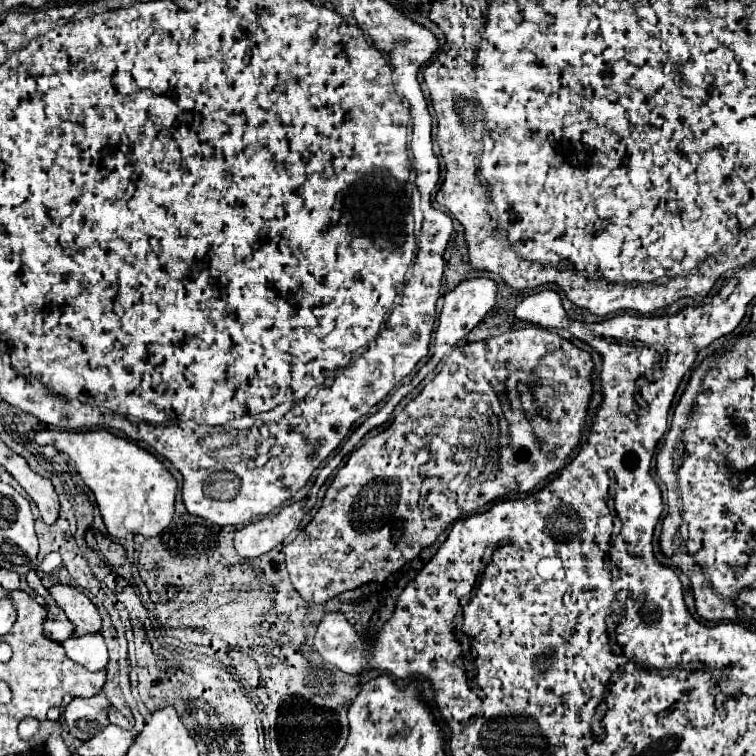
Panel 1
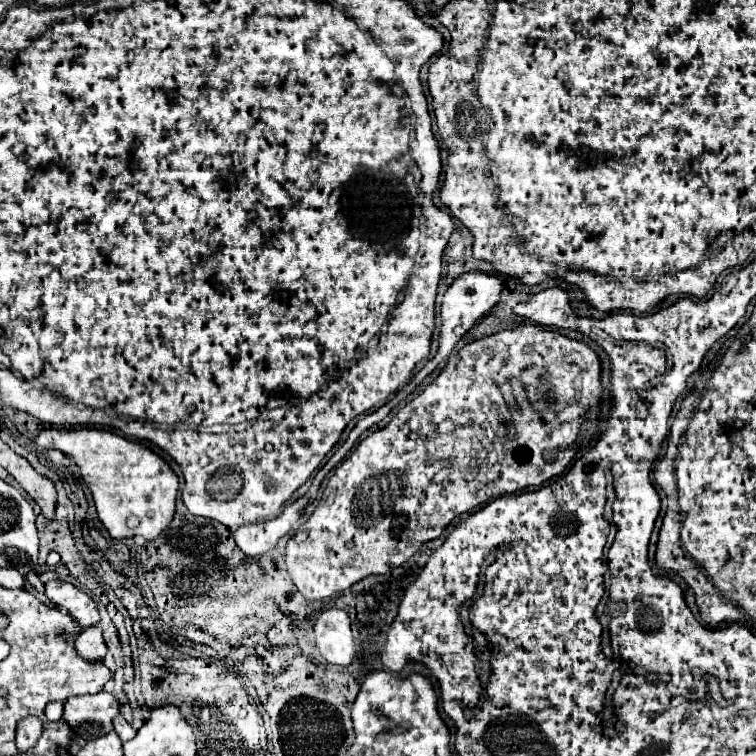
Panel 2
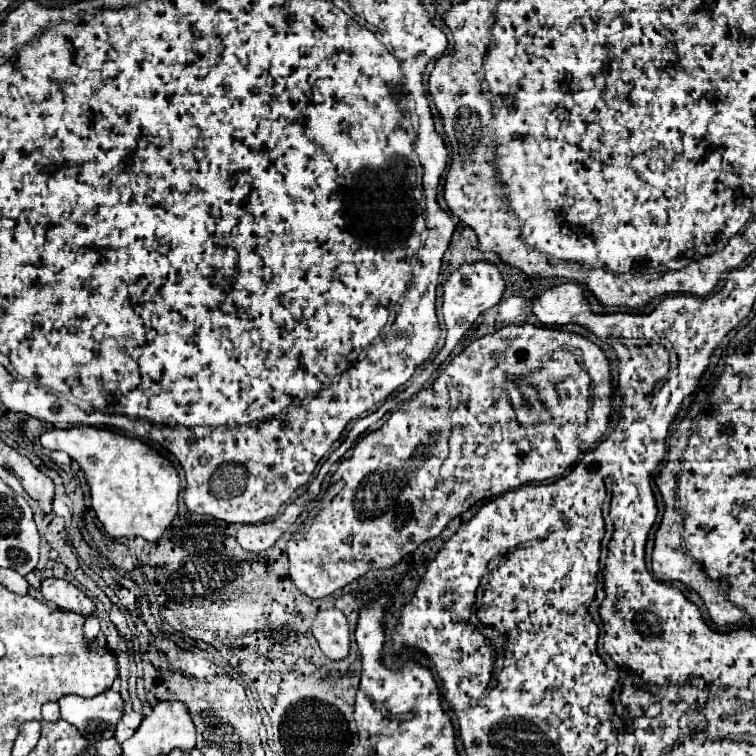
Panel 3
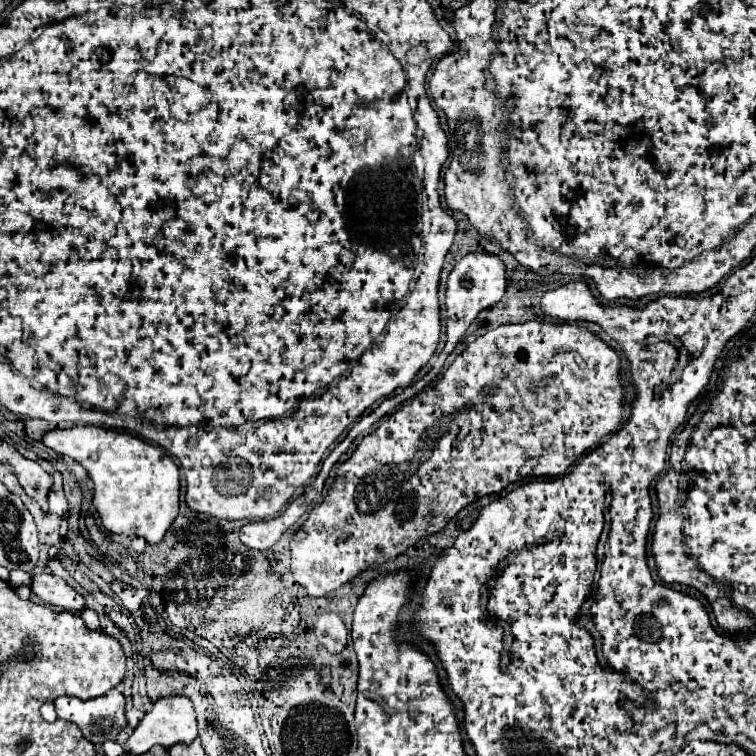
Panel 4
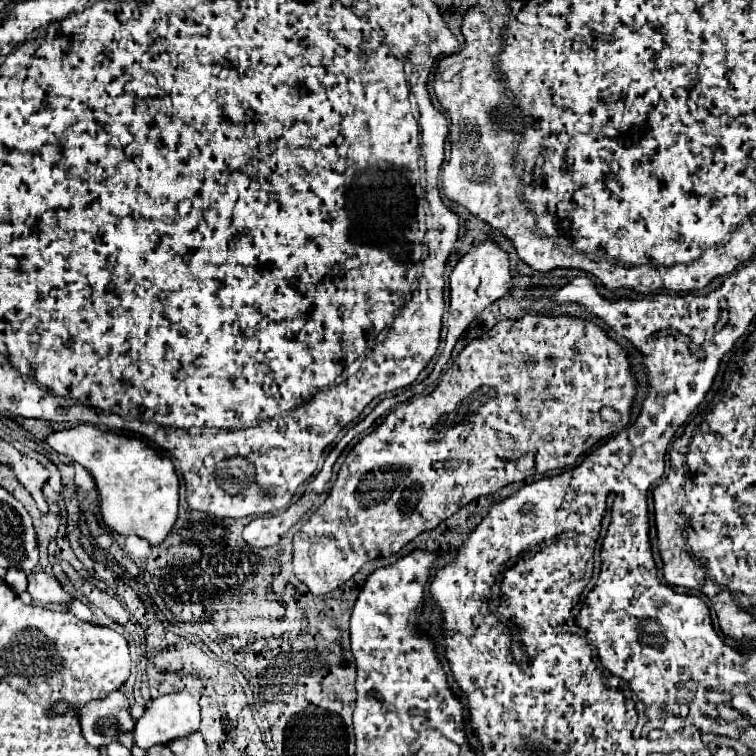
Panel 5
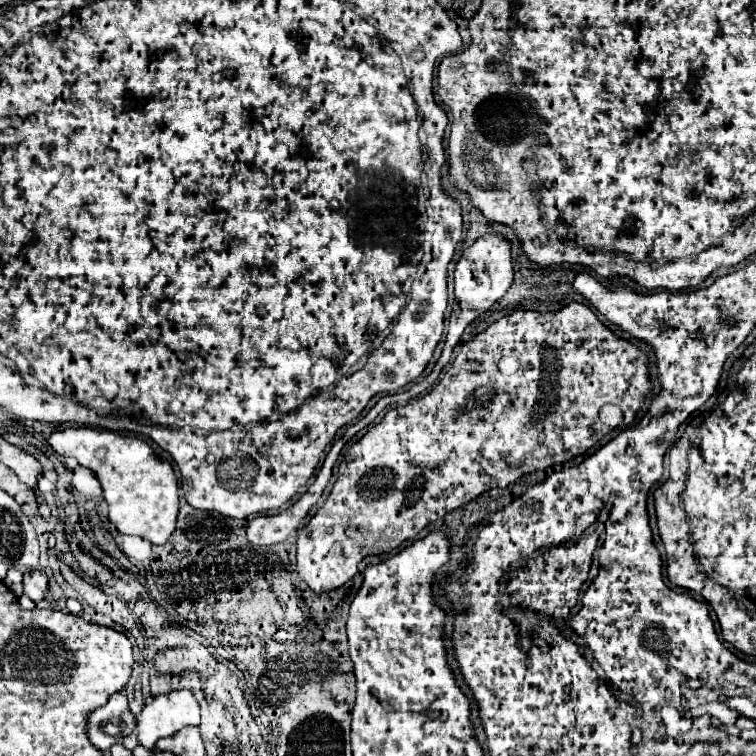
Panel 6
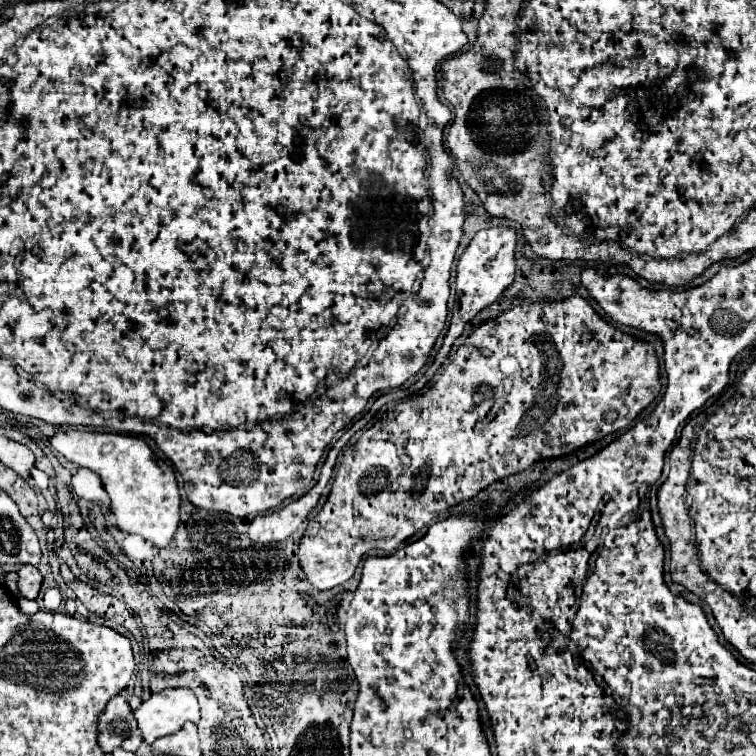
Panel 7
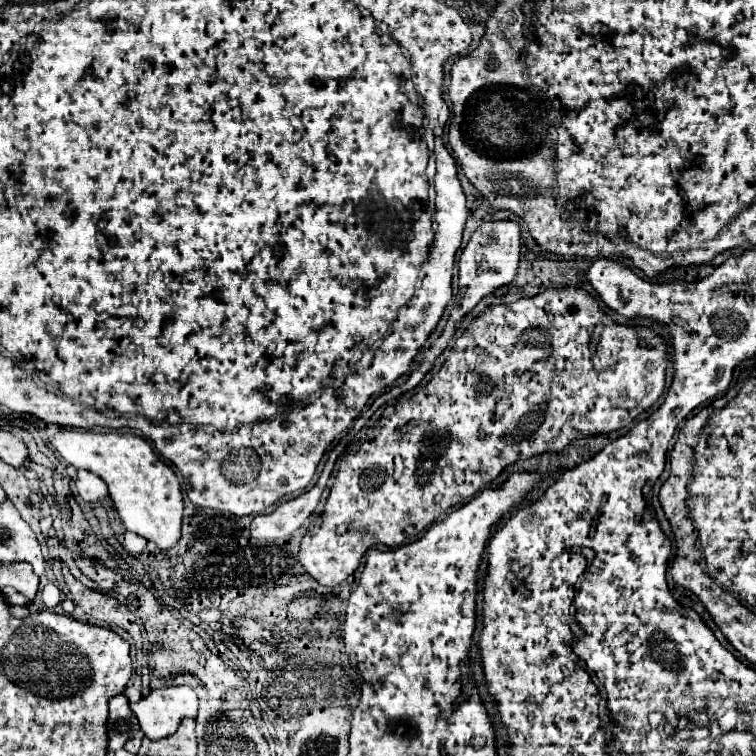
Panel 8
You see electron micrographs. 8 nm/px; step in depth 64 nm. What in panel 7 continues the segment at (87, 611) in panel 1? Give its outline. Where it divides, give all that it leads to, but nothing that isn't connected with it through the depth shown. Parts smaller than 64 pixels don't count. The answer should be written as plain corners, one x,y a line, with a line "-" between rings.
22,566
18,572
20,580
18,580
18,588
20,588
20,596
28,598
28,600
36,600
40,586
42,586
42,574
38,568
34,566

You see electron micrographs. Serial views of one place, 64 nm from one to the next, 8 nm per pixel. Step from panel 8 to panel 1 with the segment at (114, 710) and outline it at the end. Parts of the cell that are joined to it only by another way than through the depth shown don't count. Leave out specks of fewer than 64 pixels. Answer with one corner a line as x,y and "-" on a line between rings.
102,692
92,698
74,698
64,710
64,724
74,738
84,742
110,724
108,708
110,702

